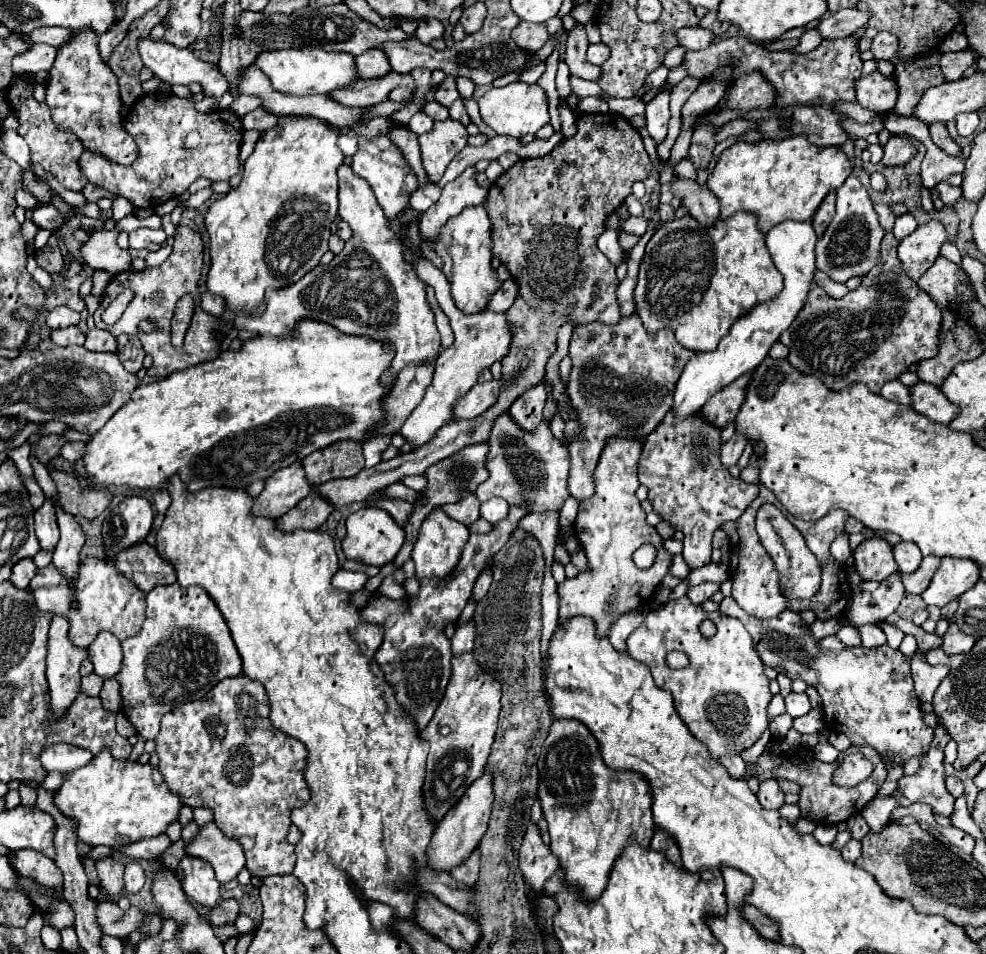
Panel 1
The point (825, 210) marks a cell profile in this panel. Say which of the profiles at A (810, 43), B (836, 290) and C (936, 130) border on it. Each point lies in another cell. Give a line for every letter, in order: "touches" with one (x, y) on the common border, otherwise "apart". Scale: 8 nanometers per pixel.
A: apart
B: apart
C: apart

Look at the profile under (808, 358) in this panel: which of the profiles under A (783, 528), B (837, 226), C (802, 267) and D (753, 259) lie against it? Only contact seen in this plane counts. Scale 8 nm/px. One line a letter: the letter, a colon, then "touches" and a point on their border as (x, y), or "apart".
A: apart
B: touches (879, 255)
C: touches (798, 312)
D: apart

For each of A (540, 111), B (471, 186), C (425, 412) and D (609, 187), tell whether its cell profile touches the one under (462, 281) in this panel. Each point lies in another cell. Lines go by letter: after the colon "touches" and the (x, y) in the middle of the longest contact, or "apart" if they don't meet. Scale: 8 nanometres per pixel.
A: apart
B: touches (453, 217)
C: touches (454, 300)
D: touches (490, 229)

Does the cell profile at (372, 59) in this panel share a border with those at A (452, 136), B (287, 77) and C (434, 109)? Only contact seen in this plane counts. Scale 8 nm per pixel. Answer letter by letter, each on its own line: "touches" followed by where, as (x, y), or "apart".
A: apart
B: touches (356, 67)
C: apart

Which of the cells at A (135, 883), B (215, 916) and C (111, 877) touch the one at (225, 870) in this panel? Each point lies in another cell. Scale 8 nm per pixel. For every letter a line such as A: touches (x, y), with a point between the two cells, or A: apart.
A: apart
B: apart
C: apart

